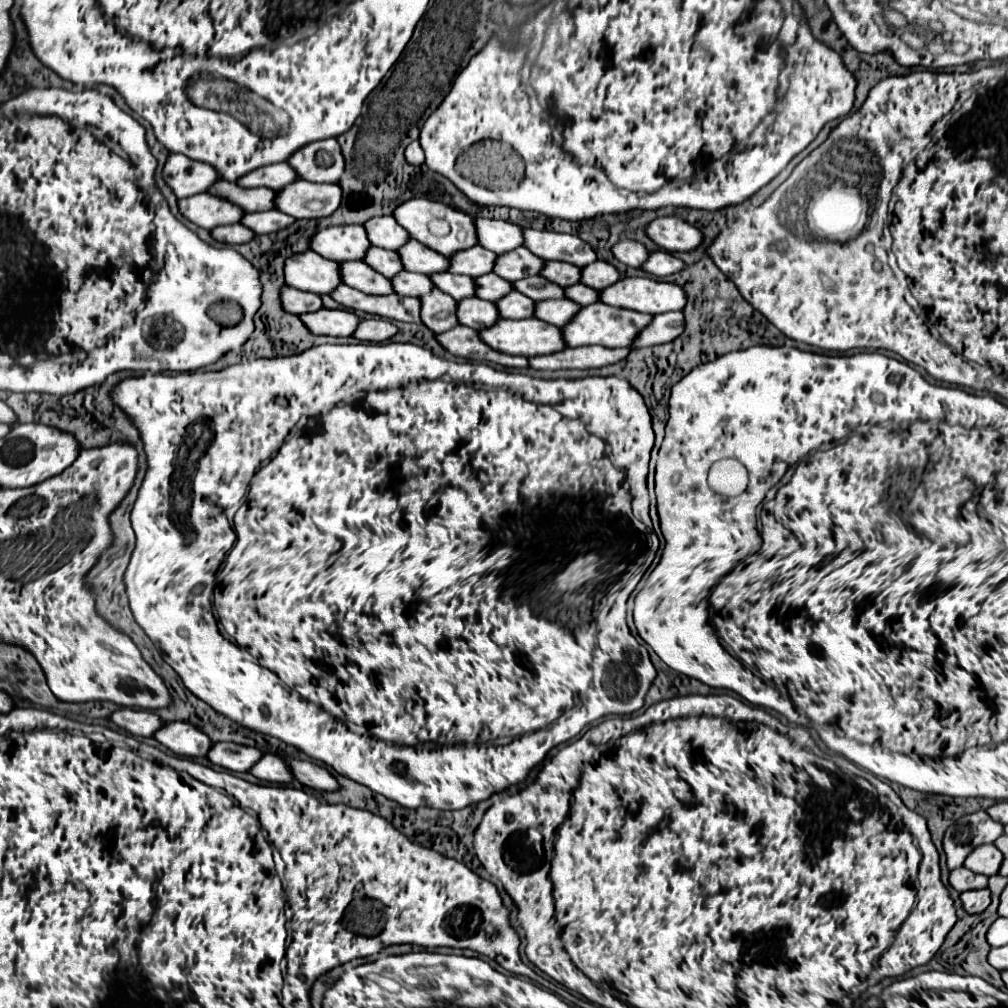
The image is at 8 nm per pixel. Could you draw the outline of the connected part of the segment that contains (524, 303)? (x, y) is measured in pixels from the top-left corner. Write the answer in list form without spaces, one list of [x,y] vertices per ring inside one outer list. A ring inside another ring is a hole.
[[[509,292],[509,296],[505,296],[503,300],[497,300],[497,312],[499,318],[531,318],[533,316],[533,308],[535,302],[529,300],[527,296],[523,296],[521,292]]]

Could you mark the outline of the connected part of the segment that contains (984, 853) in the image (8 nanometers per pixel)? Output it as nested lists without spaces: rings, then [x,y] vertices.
[[[987,844],[987,846],[977,846],[969,858],[965,858],[963,866],[969,868],[971,872],[979,872],[985,876],[993,876],[997,874],[997,868],[1001,866],[1003,854],[995,848],[995,844]]]

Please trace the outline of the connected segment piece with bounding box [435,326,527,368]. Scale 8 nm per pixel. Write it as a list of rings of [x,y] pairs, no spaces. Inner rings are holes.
[[[457,326],[449,332],[437,334],[435,338],[447,352],[459,358],[467,358],[475,362],[493,362],[507,368],[527,368],[525,356],[509,356],[503,352],[495,352],[485,342],[481,342],[477,330],[467,328],[467,326]]]

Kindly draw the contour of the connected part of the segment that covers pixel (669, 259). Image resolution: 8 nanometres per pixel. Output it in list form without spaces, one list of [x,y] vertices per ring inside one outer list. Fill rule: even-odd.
[[[657,250],[649,254],[649,260],[645,266],[641,266],[643,272],[651,274],[651,276],[669,276],[669,274],[677,274],[685,268],[685,264],[675,258],[673,254],[665,252],[665,250]]]

